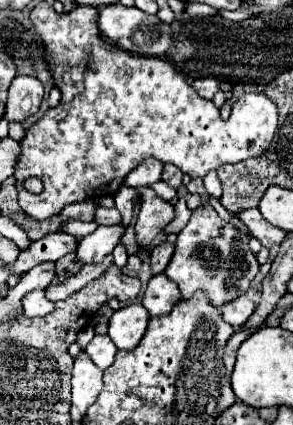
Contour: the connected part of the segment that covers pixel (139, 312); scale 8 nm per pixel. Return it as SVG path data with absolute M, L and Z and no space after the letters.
M127 305L113 313L107 335L113 339L117 349L135 349L143 339L149 323L149 313L143 305Z

